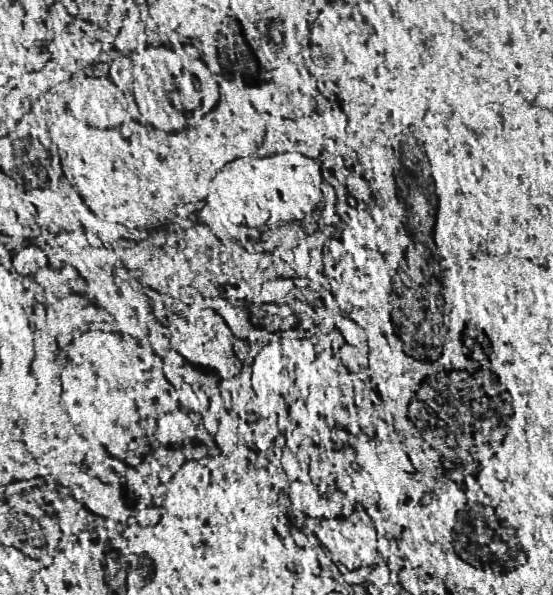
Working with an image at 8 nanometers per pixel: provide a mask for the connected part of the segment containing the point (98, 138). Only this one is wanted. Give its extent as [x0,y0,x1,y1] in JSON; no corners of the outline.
[50,74,266,230]

